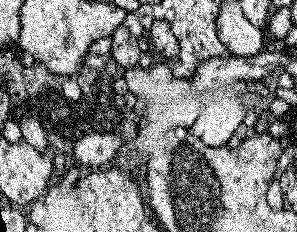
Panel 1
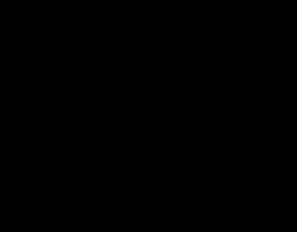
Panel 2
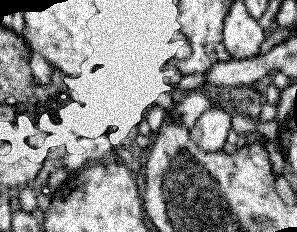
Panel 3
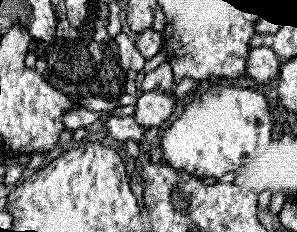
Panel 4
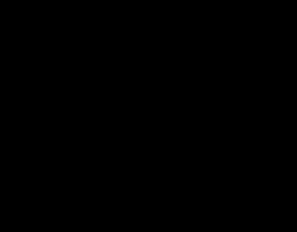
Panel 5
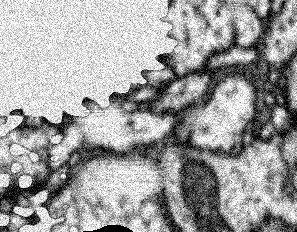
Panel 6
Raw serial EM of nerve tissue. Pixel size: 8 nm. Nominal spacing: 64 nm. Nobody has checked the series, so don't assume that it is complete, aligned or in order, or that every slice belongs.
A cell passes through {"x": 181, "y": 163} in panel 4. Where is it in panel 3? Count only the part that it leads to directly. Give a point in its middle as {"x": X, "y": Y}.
{"x": 211, "y": 132}

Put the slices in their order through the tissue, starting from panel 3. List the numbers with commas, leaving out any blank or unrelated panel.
3, 1, 6, 4

